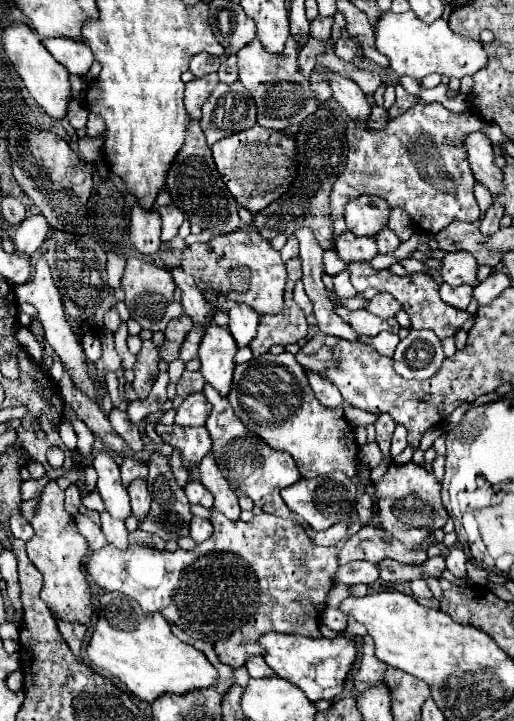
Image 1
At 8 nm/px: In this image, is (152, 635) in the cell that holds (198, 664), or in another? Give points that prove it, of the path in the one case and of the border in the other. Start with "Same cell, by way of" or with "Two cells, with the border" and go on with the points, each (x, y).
Same cell, by way of (177, 653)

